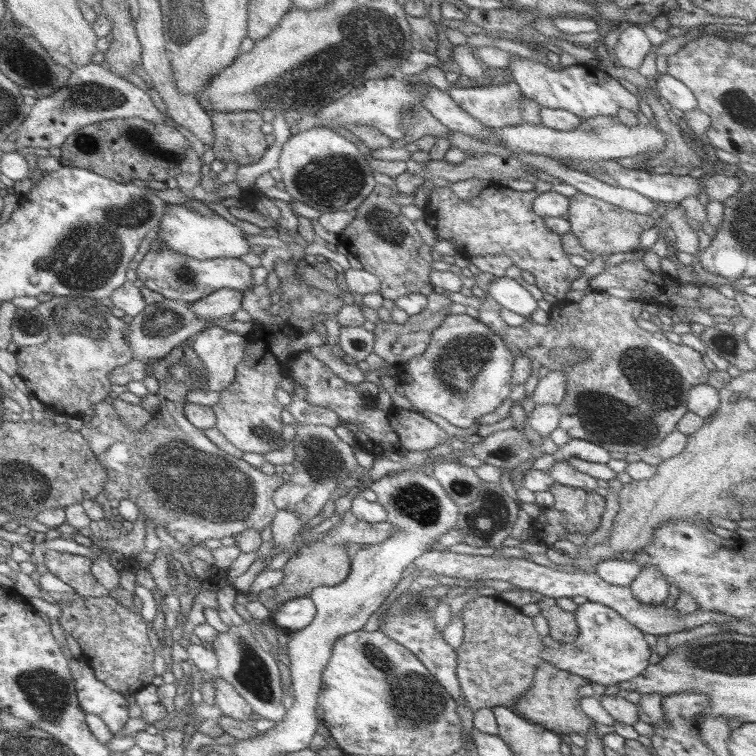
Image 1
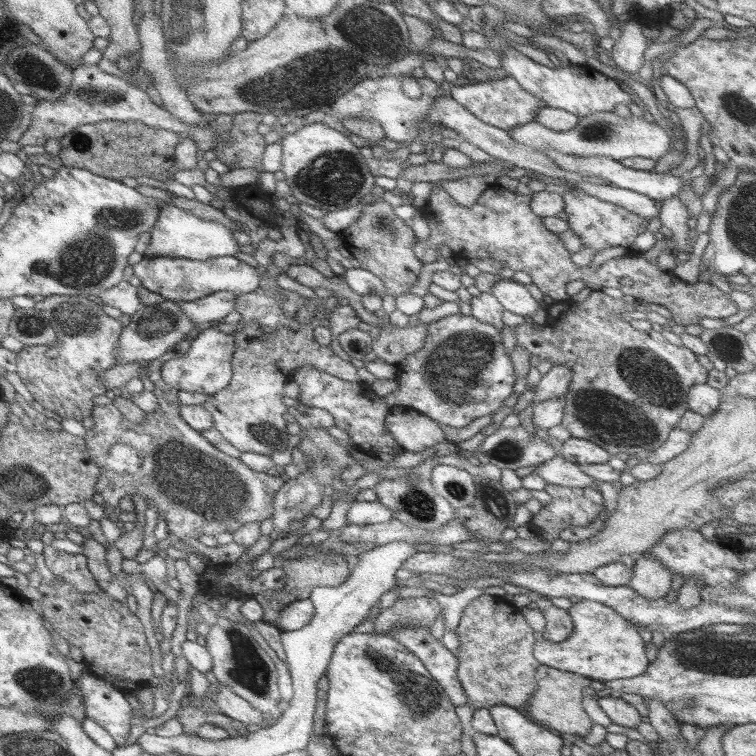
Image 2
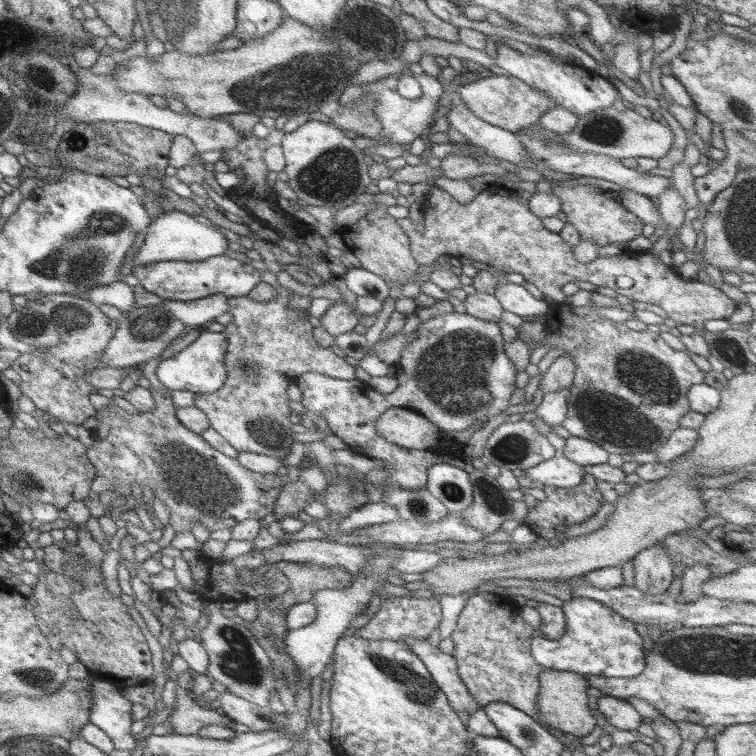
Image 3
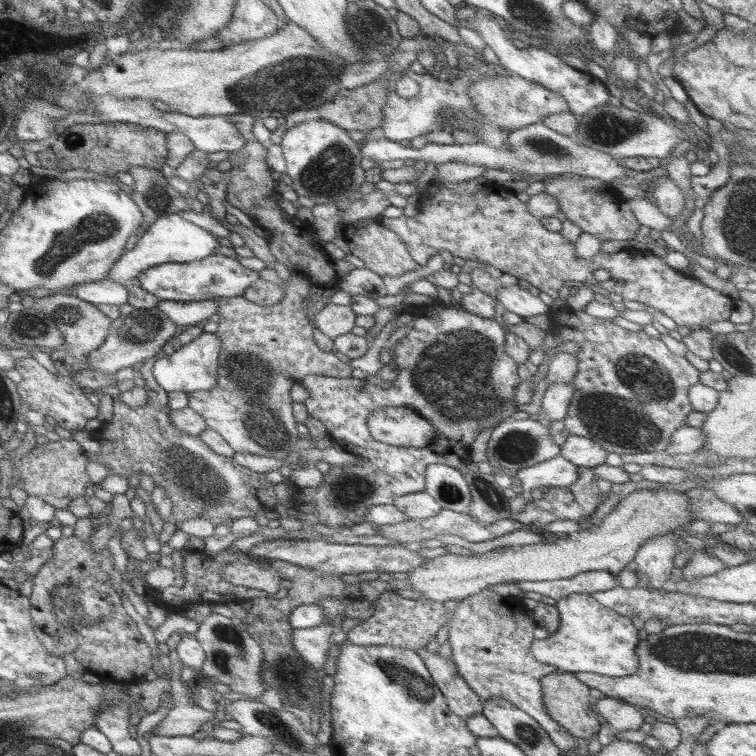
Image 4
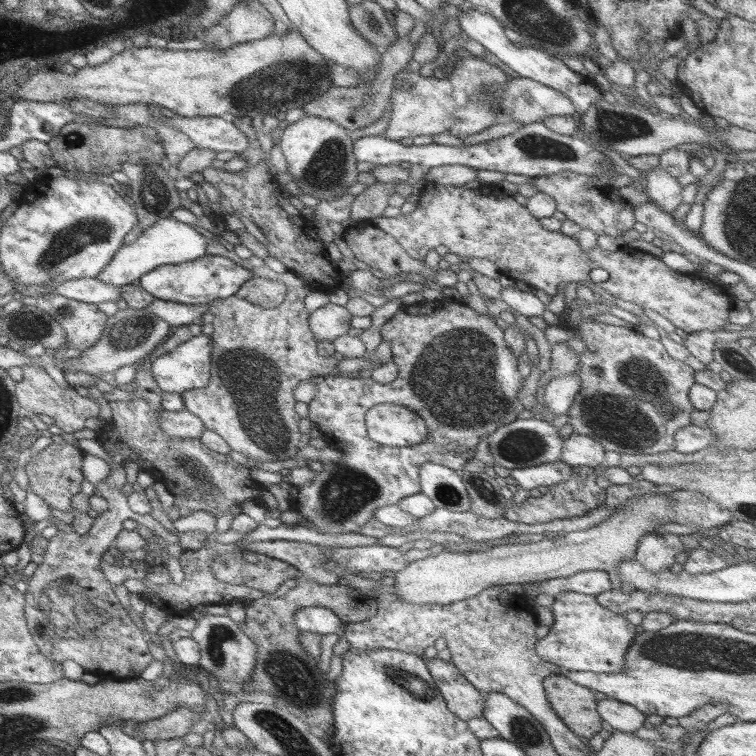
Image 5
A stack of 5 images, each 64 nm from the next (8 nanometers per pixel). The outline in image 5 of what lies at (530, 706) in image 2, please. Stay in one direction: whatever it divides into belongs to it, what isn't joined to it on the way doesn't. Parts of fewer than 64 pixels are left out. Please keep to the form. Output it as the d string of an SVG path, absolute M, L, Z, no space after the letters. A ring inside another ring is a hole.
M557 674L543 678L542 685L551 710L575 736L587 740L599 732L594 691Z

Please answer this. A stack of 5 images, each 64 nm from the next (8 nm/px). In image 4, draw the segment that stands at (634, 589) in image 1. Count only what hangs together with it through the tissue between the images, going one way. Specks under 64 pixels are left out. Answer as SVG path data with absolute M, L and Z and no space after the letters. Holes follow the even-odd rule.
M671 532L646 540L638 549L631 566L635 568L641 587L665 589L673 570L673 558L678 553L674 542L677 535Z

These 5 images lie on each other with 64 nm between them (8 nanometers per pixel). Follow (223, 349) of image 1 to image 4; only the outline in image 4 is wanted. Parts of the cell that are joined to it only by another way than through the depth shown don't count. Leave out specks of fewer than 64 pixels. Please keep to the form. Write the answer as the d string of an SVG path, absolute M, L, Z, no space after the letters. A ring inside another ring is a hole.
M201 333L169 356L153 359L152 377L166 392L197 392L209 390L217 382L220 340L213 333Z

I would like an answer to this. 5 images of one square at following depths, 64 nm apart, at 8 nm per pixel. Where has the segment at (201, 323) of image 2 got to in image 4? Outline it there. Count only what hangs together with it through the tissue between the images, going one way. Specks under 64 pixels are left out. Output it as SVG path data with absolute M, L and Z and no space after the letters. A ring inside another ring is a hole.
M207 299L195 302L175 302L160 300L157 307L169 320L178 324L181 328L206 322L209 316L218 312L217 299Z

